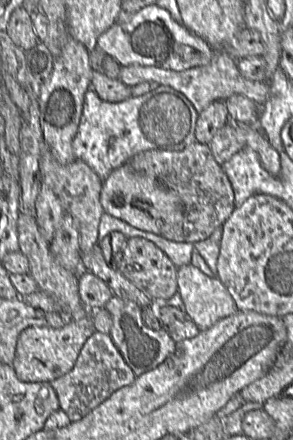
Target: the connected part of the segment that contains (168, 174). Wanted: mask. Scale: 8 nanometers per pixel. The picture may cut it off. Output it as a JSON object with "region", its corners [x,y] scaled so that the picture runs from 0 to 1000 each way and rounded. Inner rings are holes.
{"region":[[[662,323],[614,343],[498,341],[468,348],[433,368],[464,389],[539,409],[567,427],[597,434],[628,466],[628,500],[618,514],[560,514],[546,536],[597,550],[669,552],[710,543],[727,525],[758,514],[799,480],[802,457],[788,416],[754,375],[727,357],[706,327]]]}

